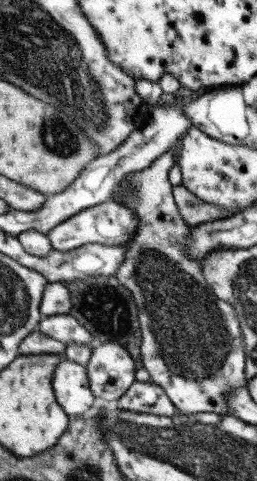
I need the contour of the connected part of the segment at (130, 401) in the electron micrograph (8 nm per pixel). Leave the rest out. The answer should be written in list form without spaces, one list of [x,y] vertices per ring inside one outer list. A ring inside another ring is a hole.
[[[134,382],[116,401],[116,407],[132,412],[146,412],[162,416],[172,416],[178,413],[165,390],[152,382]]]

